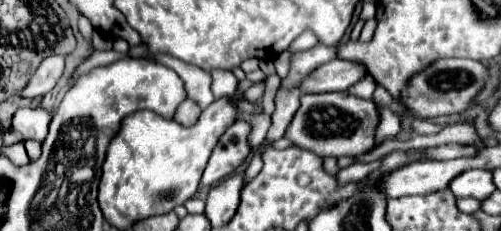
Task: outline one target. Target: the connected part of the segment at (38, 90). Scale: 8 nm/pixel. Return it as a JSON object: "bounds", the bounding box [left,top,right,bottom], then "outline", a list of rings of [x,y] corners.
{"bounds":[21,55,65,97],"outline":[[[53,55],[47,57],[39,69],[35,71],[33,79],[29,81],[29,85],[21,91],[21,97],[41,97],[47,91],[51,91],[55,87],[55,83],[59,81],[59,77],[63,75],[65,69],[65,55]]]}

